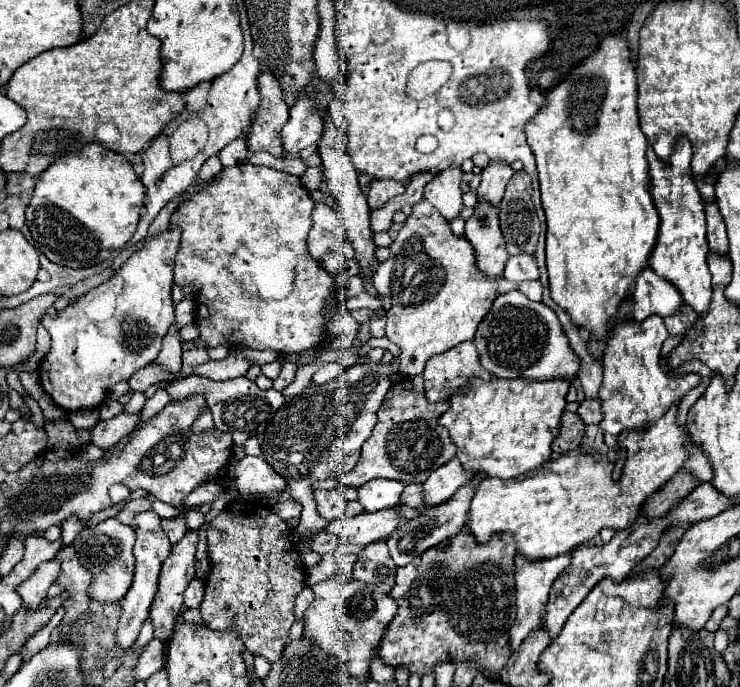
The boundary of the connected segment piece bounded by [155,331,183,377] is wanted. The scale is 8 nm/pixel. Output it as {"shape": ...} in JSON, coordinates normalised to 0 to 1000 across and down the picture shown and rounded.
{"shape":[[[242,482],[239,485],[226,485],[220,491],[220,505],[218,505],[218,514],[215,520],[209,523],[209,528],[220,531],[226,540],[236,543],[242,549],[242,537],[245,537],[245,491],[242,491]]]}

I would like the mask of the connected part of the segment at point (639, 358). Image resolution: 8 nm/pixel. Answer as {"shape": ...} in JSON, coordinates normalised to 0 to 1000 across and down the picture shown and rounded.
{"shape":[[[882,459],[874,461],[869,473],[858,467],[845,467],[842,473],[831,473],[820,493],[820,505],[815,517],[815,557],[809,566],[815,613],[809,619],[818,627],[818,648],[823,654],[820,662],[831,674],[831,686],[828,686],[831,697],[839,691],[845,674],[845,659],[834,654],[836,630],[847,622],[861,622],[888,613],[915,581],[926,578],[947,555],[947,549],[939,543],[923,546],[920,552],[907,552],[901,543],[896,543],[896,537],[891,534],[891,514],[901,491],[904,482],[899,479],[896,464]]]}

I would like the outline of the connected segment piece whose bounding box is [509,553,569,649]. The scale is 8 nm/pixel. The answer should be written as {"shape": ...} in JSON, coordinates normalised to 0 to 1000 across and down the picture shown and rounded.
{"shape":[[[704,805],[696,811],[696,846],[699,846],[699,904],[691,913],[691,945],[699,945],[707,930],[731,910],[731,892],[736,892],[736,875],[742,872],[742,857],[747,846],[758,837],[769,822],[769,805],[758,805],[758,811],[745,811],[742,817],[709,817]]]}

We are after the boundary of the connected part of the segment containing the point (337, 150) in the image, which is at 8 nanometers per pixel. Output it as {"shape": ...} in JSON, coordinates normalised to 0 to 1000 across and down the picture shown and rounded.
{"shape":[[[445,162],[436,164],[436,176],[439,176],[439,188],[436,188],[436,199],[431,205],[431,226],[434,226],[434,234],[436,234],[436,252],[447,269],[447,278],[450,284],[458,290],[461,295],[461,319],[464,319],[464,328],[472,339],[472,351],[477,351],[480,357],[480,377],[485,380],[485,394],[496,394],[499,400],[507,397],[509,392],[509,377],[507,377],[507,354],[504,354],[504,339],[499,333],[499,298],[496,298],[496,287],[488,281],[488,272],[482,266],[482,249],[474,237],[474,229],[472,229],[472,220],[469,220],[469,197],[464,197],[453,179],[450,179],[450,170]]]}

